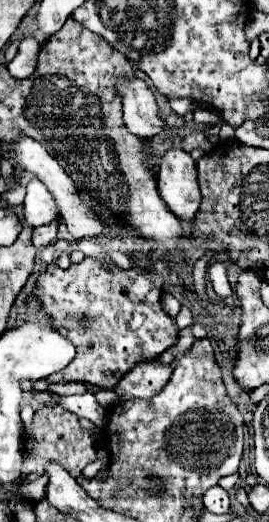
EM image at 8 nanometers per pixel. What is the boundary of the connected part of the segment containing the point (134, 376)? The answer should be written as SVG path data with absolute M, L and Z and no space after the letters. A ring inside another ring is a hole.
M160 359L142 361L134 365L113 388L121 400L135 398L150 399L152 395L160 393L172 377L172 367L160 363Z

